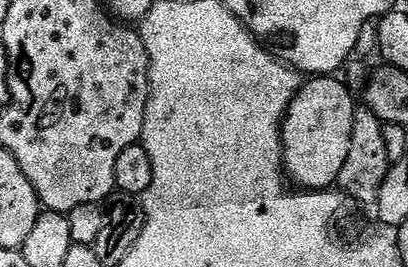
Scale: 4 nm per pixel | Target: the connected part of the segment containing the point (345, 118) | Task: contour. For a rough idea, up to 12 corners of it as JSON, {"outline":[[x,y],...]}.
{"outline":[[310,77],[282,121],[284,171],[330,189],[352,144],[355,96]]}

